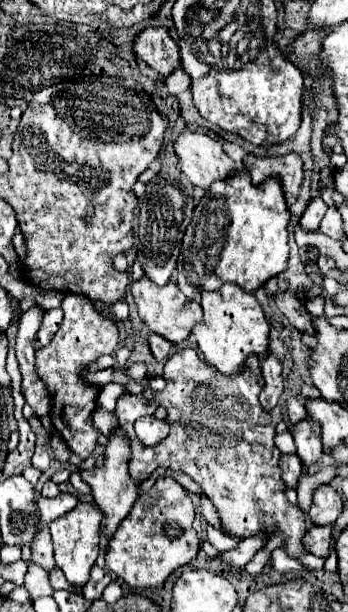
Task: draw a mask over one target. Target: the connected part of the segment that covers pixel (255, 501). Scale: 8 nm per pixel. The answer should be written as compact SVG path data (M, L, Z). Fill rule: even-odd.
M182 349L174 357L170 357L164 365L164 381L166 389L160 393L154 393L152 399L146 399L144 395L132 395L122 393L116 405L116 415L120 419L120 425L128 433L132 441L132 459L130 459L130 473L136 483L146 481L154 469L174 469L190 475L206 493L206 497L212 501L212 505L218 509L218 515L222 519L224 529L236 537L244 539L252 533L266 529L276 531L280 529L286 535L284 549L290 557L300 557L308 551L304 551L304 545L300 543L300 535L306 531L306 517L300 511L298 505L292 505L286 499L284 481L280 477L280 449L274 445L276 425L282 421L282 409L276 407L274 411L266 413L258 403L258 393L262 389L262 373L258 359L250 359L248 367L240 375L220 375L212 365L202 361L194 349ZM156 407L164 407L168 411L168 421L172 425L172 433L168 439L158 443L156 447L144 447L134 433L134 423L137 418L152 415Z

